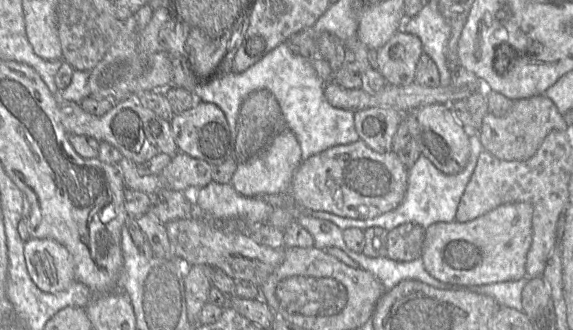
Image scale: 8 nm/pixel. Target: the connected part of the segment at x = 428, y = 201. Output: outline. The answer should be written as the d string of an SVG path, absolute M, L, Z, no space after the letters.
M469 130L468 133L470 136L471 154L465 168L458 174L447 175L437 169L428 158L421 154L414 165L409 169L407 190L403 201L395 209L389 212L371 219L352 219L340 217L324 211L306 210L296 204L296 216L303 213L314 218L329 220L342 230L359 228L363 231L371 227L381 227L390 231L401 224L409 222L419 224L426 229L431 224L437 222L455 221L460 199L471 179L478 157L484 150L478 131Z

